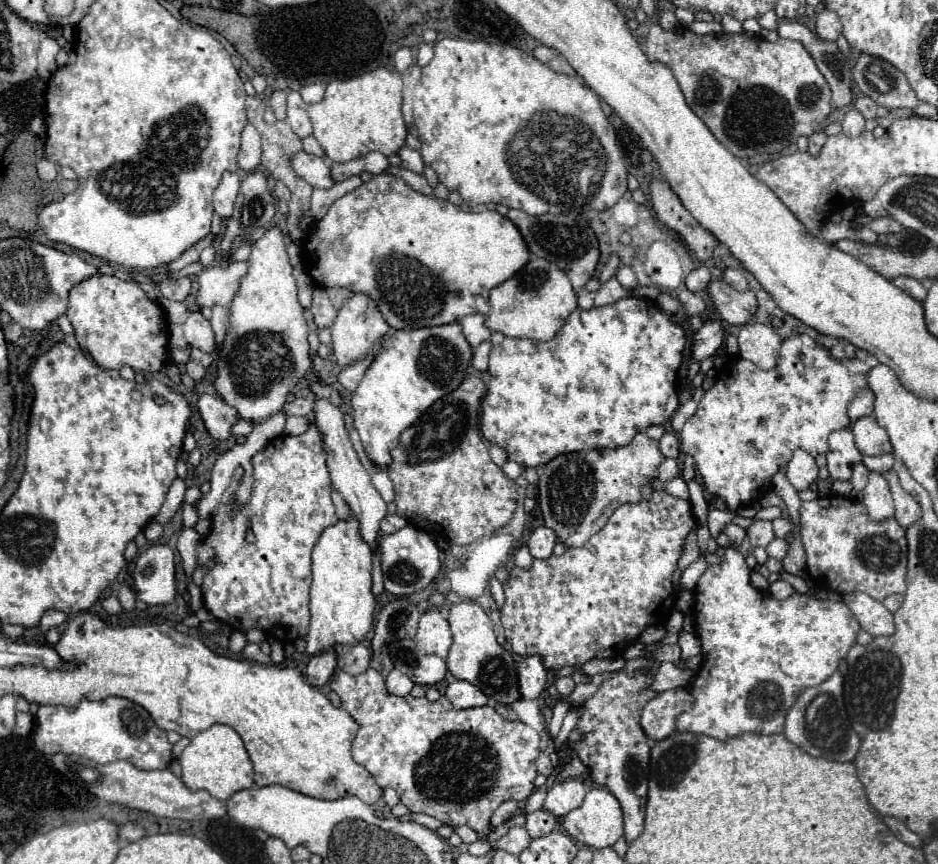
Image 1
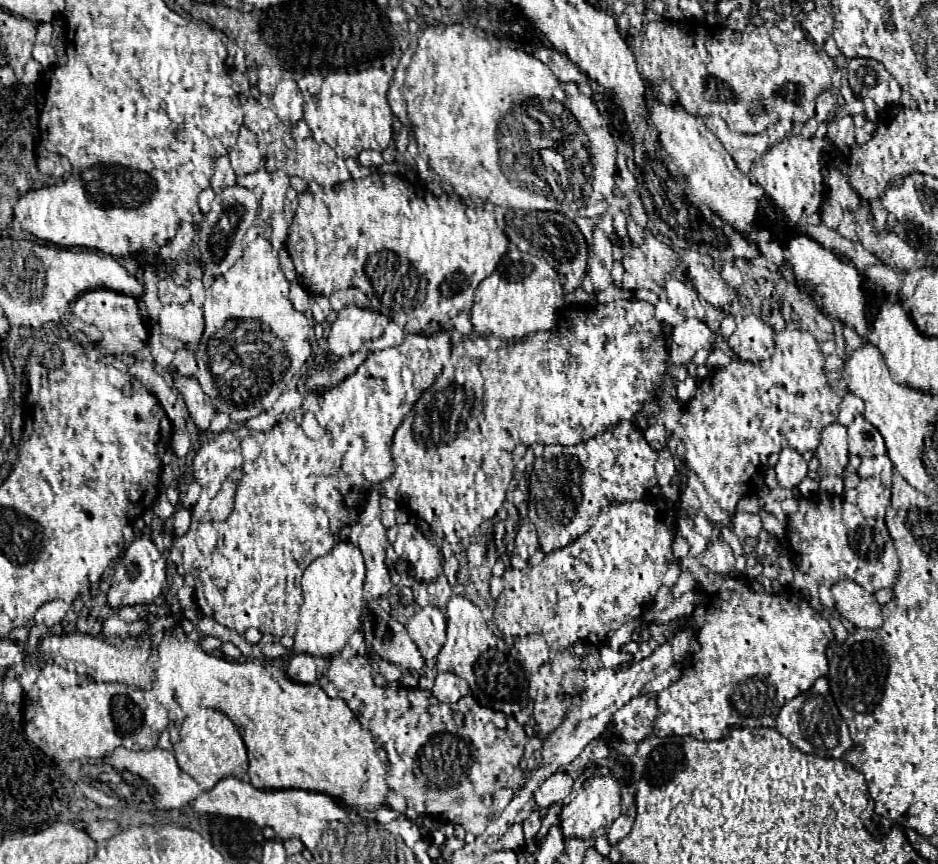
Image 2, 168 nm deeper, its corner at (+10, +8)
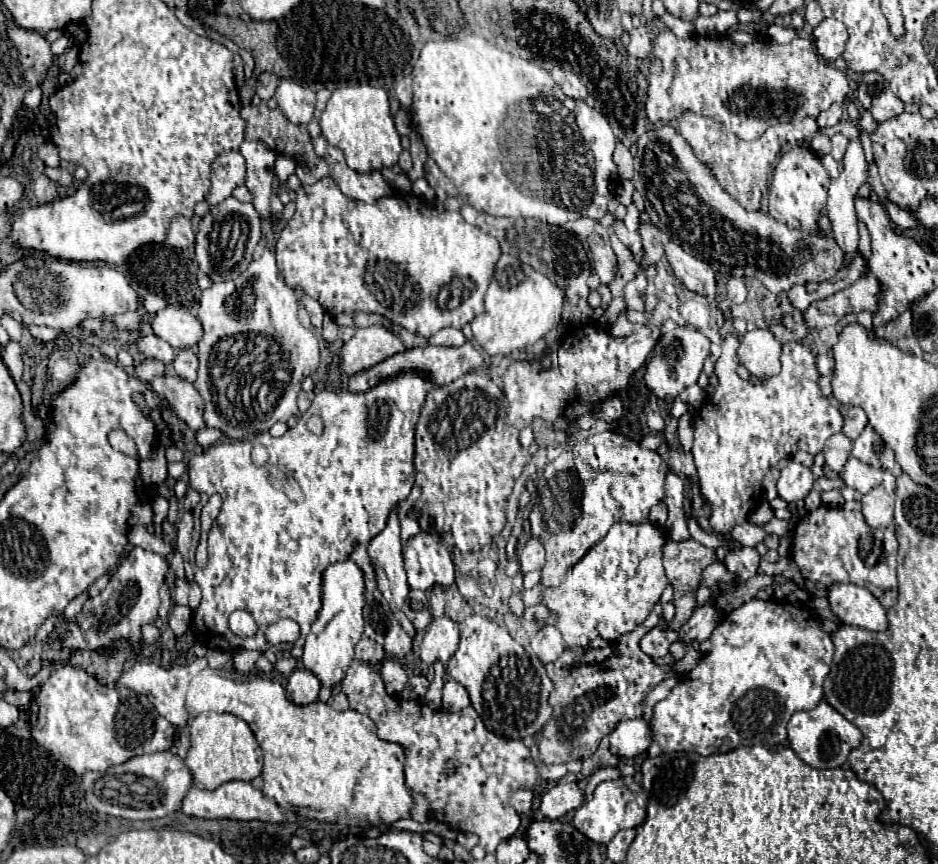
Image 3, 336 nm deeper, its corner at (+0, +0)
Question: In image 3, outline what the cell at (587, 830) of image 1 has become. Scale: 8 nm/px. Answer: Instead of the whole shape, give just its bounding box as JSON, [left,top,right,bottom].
[573,776,647,844]

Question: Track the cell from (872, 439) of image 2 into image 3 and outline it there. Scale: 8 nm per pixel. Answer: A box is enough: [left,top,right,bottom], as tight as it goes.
[851,424,891,468]

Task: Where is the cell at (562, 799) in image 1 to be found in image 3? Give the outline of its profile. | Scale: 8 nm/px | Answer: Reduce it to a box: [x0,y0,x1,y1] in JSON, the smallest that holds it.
[541,784,583,820]

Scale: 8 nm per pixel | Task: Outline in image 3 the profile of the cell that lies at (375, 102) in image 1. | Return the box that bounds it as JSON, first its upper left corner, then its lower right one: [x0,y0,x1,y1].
[319,84,403,172]

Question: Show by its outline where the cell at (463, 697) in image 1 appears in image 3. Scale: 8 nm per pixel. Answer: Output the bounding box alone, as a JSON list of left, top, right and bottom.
[443,680,469,712]

